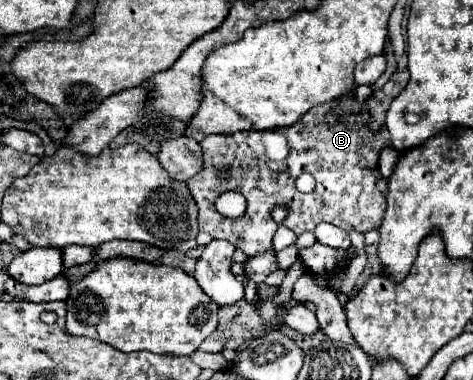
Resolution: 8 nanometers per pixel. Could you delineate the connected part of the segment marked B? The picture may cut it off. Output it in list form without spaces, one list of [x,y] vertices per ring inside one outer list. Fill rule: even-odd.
[[[396,70],[394,76],[370,98],[364,102],[356,100],[356,90],[348,90],[340,98],[320,104],[312,110],[308,110],[296,124],[286,126],[286,128],[276,128],[276,130],[264,130],[264,132],[240,132],[232,136],[208,136],[200,142],[202,152],[204,152],[204,168],[200,174],[190,178],[186,184],[200,208],[198,214],[198,224],[200,230],[208,232],[212,238],[228,240],[234,244],[238,250],[248,254],[250,258],[258,252],[272,250],[272,236],[278,230],[278,224],[272,218],[272,210],[276,206],[286,206],[288,216],[284,220],[284,226],[290,228],[296,234],[302,232],[312,232],[320,222],[328,222],[334,226],[340,226],[344,230],[358,230],[358,232],[368,232],[380,228],[380,222],[384,218],[386,210],[386,196],[376,188],[376,180],[380,178],[378,170],[378,158],[384,148],[392,146],[388,128],[386,128],[386,112],[392,104],[392,100],[404,90],[408,84],[408,70]],[[228,168],[230,170],[230,180],[220,180],[218,174]],[[302,172],[310,172],[316,180],[316,188],[310,194],[302,194],[296,190],[296,178]],[[224,192],[240,192],[248,206],[246,212],[238,218],[226,218],[216,210],[216,198]]]

